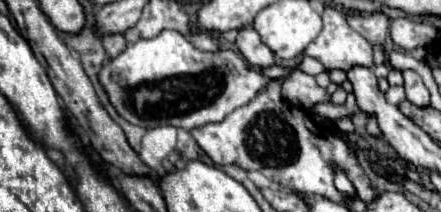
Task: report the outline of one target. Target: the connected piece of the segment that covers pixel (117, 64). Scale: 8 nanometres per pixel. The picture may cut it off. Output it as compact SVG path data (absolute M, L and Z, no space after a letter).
M163 30L155 38L129 44L101 68L99 82L117 114L127 122L143 128L169 124L185 130L221 122L229 112L249 104L261 88L271 84L269 78L249 68L233 50L199 52L177 30Z

